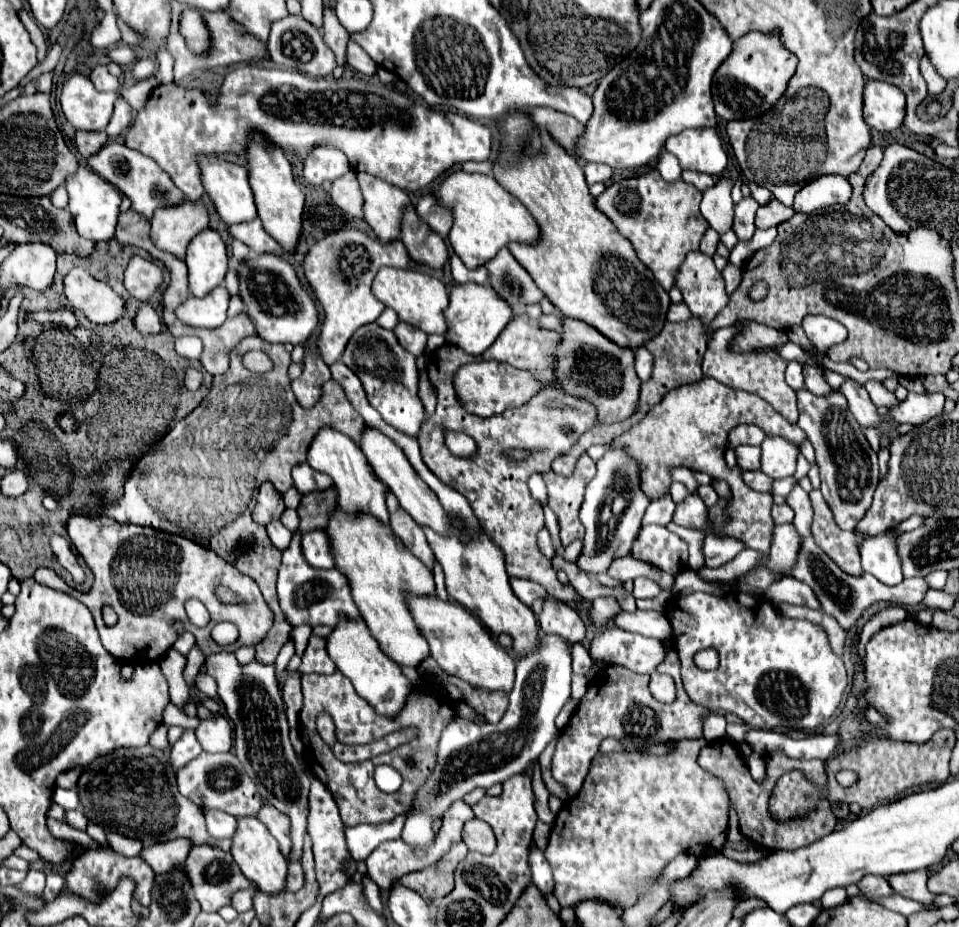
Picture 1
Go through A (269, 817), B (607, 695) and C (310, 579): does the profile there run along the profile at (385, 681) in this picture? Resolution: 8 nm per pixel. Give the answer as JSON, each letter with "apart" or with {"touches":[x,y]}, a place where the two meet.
{"A":"apart","B":"apart","C":{"touches":[347,618]}}

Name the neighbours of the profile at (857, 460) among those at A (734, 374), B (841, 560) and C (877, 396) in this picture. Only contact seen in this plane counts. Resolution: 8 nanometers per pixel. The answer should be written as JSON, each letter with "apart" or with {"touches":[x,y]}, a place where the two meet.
{"A":{"touches":[797,406]},"B":{"touches":[832,513]},"C":"apart"}

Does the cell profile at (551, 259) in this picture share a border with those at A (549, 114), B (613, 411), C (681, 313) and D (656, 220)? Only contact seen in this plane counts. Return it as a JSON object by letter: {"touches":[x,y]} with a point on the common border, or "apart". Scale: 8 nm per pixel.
{"A":{"touches":[555,139]},"B":{"touches":[598,331]},"C":{"touches":[667,311]},"D":{"touches":[630,243]}}

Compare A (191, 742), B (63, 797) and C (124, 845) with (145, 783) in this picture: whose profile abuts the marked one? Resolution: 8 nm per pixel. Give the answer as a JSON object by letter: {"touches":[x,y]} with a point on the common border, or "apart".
{"A":{"touches":[170,762]},"B":{"touches":[78,798]},"C":{"touches":[129,836]}}

